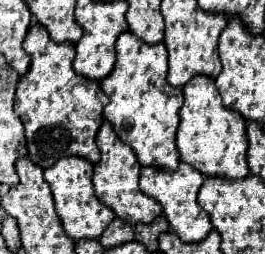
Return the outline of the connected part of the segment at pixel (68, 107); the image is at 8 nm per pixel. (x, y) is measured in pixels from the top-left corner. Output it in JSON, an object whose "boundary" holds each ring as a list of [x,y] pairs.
{"boundary":[[[32,25],[24,49],[32,55],[30,71],[20,79],[16,89],[16,113],[24,121],[28,139],[28,157],[42,169],[48,169],[58,159],[82,157],[90,163],[100,161],[100,151],[96,147],[96,133],[102,125],[104,103],[108,97],[100,91],[100,83],[80,77],[72,69],[74,45],[54,43],[40,25]]]}

